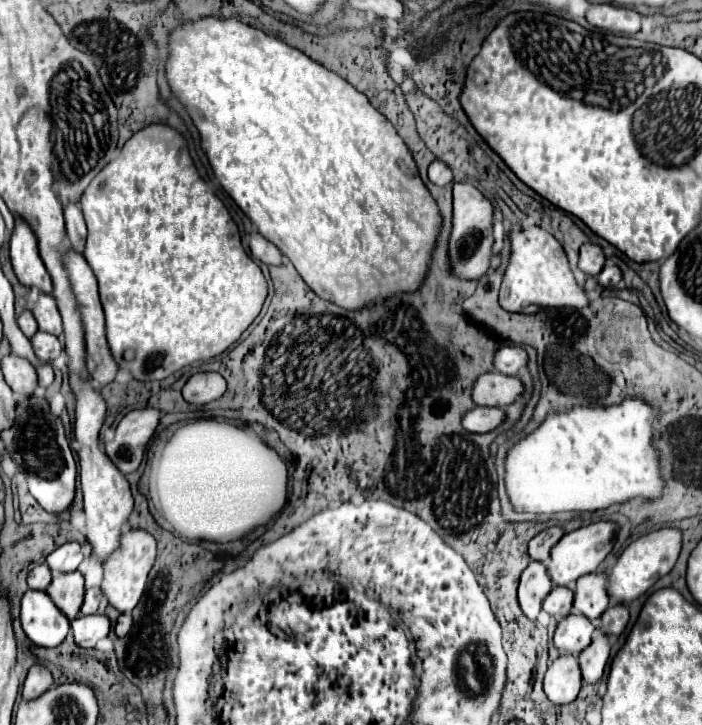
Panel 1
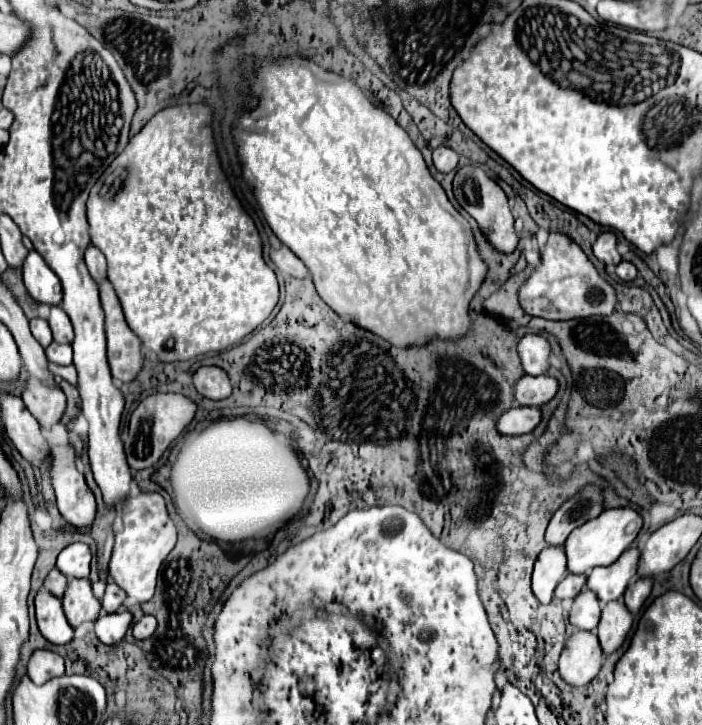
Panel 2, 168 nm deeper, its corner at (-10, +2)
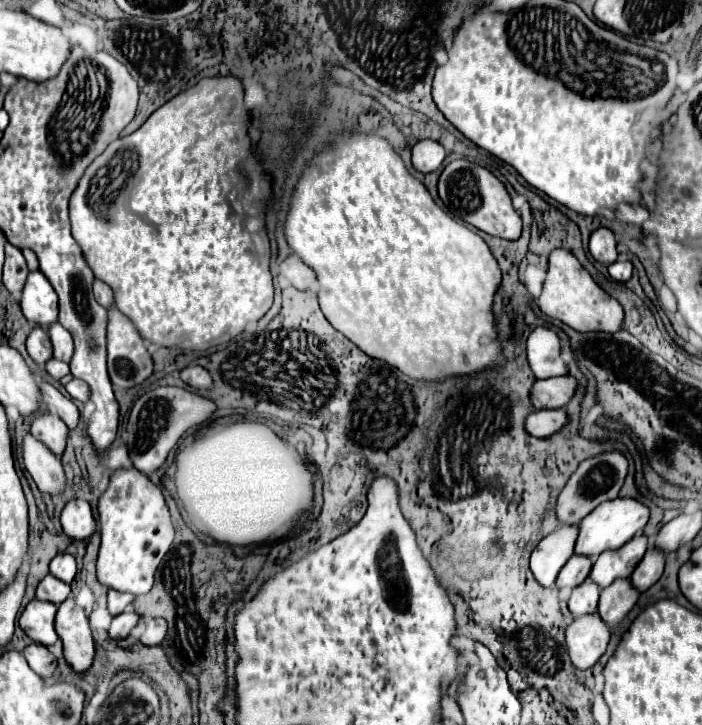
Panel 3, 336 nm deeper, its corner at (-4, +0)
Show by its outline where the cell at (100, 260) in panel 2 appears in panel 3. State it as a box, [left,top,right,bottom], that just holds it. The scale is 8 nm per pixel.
[94,277,114,307]

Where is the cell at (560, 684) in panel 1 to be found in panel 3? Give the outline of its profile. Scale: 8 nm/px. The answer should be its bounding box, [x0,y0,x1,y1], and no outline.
[566,617,610,671]

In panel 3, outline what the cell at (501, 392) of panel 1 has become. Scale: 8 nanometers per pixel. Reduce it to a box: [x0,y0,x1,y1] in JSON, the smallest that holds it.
[530,375,576,409]

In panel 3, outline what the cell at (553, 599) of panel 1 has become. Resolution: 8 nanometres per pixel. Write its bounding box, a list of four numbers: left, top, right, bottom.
[556,555,592,589]

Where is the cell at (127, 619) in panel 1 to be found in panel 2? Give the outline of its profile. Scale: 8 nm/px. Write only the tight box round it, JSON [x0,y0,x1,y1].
[132,615,158,641]

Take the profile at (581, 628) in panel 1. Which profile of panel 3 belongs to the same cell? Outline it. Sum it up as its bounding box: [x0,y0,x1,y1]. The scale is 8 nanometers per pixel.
[568,579,600,617]

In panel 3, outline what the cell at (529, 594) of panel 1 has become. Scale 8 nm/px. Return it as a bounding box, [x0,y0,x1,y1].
[530,527,578,587]

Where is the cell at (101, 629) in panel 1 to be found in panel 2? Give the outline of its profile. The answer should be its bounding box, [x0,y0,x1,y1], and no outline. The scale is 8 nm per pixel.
[94,611,132,645]

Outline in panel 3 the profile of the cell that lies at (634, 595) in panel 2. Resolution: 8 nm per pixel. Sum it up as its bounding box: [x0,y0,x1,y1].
[630,549,664,593]

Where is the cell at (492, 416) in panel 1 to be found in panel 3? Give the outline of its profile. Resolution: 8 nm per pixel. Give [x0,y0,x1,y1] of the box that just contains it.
[524,409,566,437]

